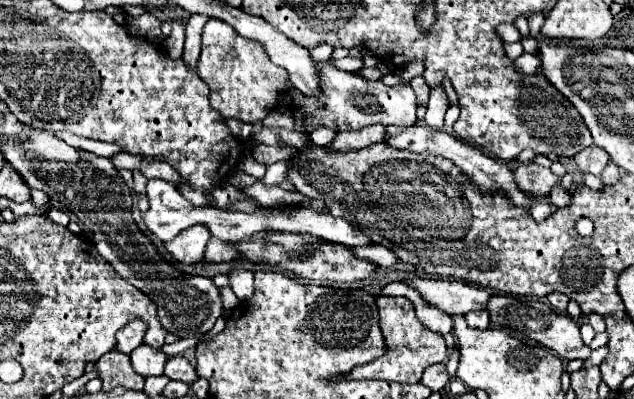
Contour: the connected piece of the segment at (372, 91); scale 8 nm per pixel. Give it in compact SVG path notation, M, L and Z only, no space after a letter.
M328 61L316 63L316 69L320 73L322 105L318 105L316 99L306 97L304 105L300 109L294 109L296 131L310 133L314 125L326 125L334 131L348 131L374 123L396 127L410 127L416 123L416 95L408 83L388 87L382 81L366 81L356 73L346 73L332 67Z

